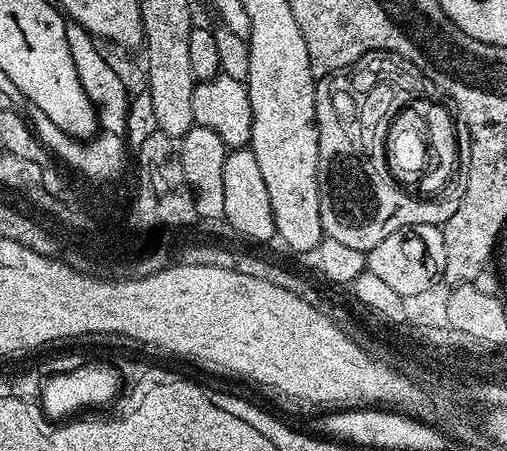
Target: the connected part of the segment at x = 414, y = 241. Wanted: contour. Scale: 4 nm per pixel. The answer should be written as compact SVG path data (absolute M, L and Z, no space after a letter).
M405 225L403 229L392 231L388 239L380 239L376 247L365 254L365 268L376 275L383 283L388 283L404 299L418 297L440 273L440 254L442 231L439 226Z

